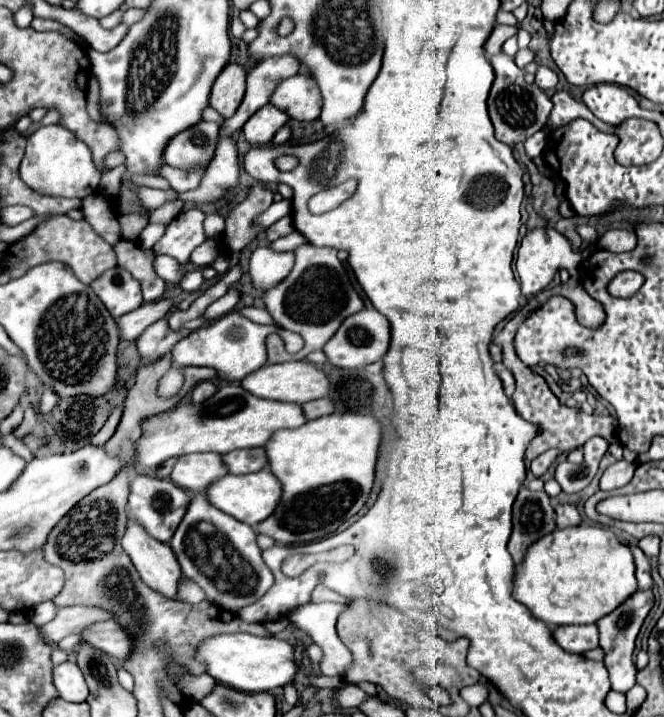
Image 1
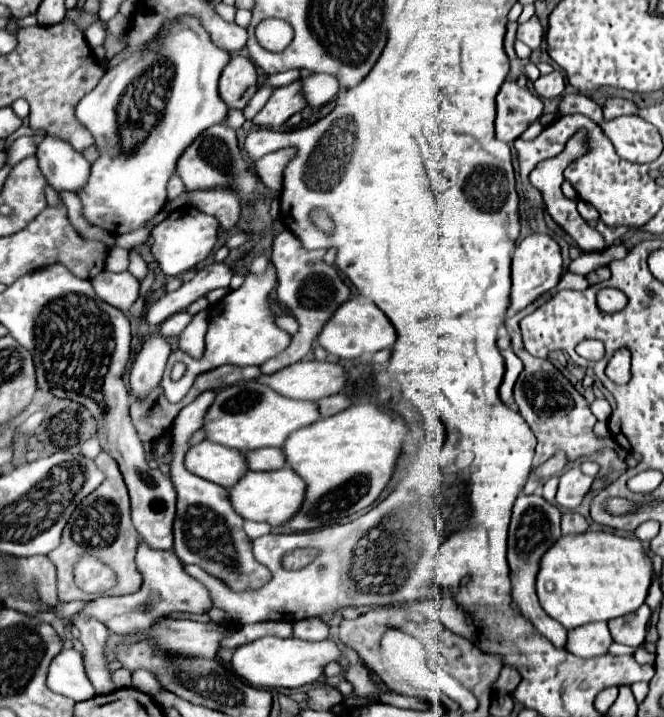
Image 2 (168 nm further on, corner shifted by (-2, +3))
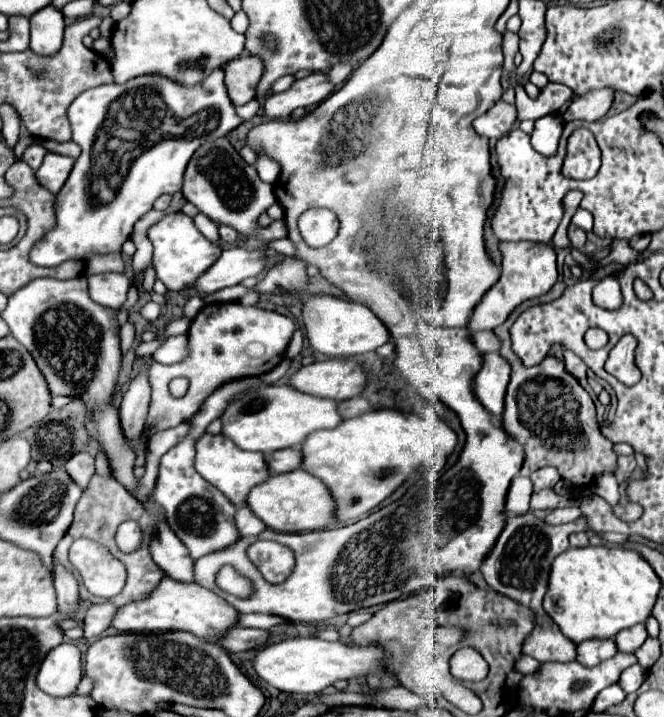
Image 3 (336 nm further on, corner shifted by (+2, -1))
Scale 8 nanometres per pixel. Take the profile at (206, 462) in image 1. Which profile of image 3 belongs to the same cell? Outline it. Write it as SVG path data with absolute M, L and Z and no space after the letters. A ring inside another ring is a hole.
M203 432L199 436L199 440L195 442L195 468L197 472L209 482L213 484L217 490L221 490L231 504L235 506L243 506L247 500L247 494L253 486L265 482L271 474L267 472L267 462L265 456L259 452L245 452L241 448L235 448L235 444L231 444L231 440L227 440L227 436L223 434L207 434Z

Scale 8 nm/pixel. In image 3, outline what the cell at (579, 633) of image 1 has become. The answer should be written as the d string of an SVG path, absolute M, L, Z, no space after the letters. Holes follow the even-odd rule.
M585 640L577 646L577 660L585 666L597 666L617 654L615 640Z

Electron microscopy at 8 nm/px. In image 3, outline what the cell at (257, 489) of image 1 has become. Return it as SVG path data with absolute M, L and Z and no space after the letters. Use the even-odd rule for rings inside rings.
M303 468L289 474L275 474L267 482L255 486L247 496L247 506L267 524L267 528L277 532L307 532L337 524L335 498L329 488Z

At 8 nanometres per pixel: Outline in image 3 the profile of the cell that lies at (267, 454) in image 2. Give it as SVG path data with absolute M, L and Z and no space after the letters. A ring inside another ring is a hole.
M287 448L287 450L267 454L267 464L273 474L291 472L291 470L301 468L301 460L303 460L303 454L299 448Z

